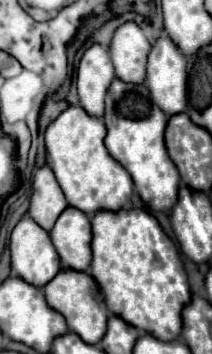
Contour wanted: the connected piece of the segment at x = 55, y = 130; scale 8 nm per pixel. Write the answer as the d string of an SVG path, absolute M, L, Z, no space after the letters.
M81 105L67 107L53 123L49 123L45 131L47 165L53 169L67 203L87 215L93 215L101 209L119 211L123 205L127 205L133 189L131 175L105 149L105 133L103 121L91 117Z

